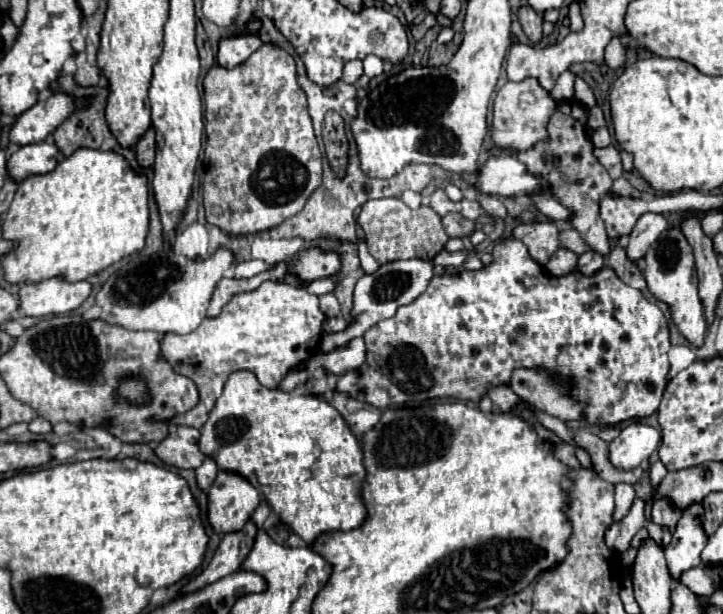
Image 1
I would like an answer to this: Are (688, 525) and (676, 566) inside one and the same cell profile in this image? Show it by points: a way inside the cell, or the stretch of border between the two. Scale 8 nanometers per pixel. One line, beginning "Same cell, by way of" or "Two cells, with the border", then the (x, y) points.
Same cell, by way of (679, 563)

